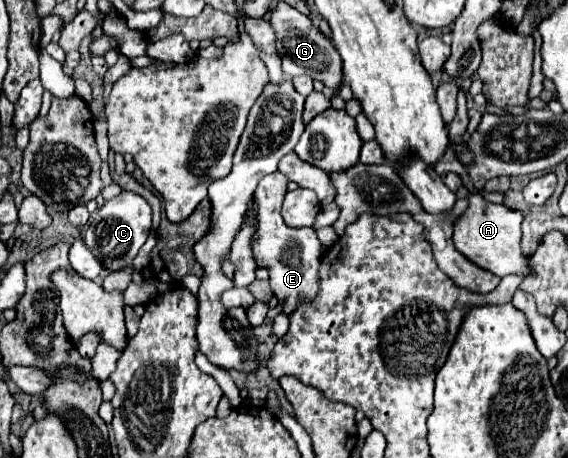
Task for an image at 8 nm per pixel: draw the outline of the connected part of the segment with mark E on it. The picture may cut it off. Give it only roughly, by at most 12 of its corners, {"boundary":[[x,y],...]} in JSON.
{"boundary":[[266,175],[254,193],[252,249],[282,313],[318,295],[320,241],[280,209],[288,179]]}

